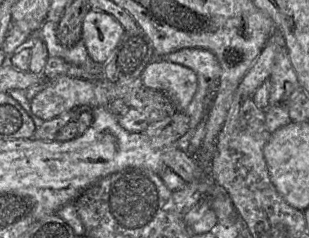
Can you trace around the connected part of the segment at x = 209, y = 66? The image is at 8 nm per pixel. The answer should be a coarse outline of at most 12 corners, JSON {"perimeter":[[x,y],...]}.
{"perimeter":[[183,48],[165,59],[191,68],[198,87],[184,112],[190,129],[178,145],[188,144],[208,115],[222,75],[216,55]]}

